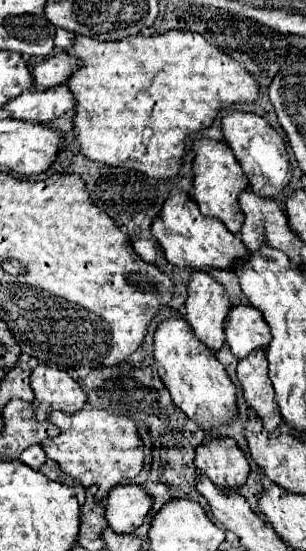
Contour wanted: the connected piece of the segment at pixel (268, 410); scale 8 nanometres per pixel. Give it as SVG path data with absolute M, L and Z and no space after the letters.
M258 349L238 361L238 381L248 407L262 419L266 431L274 431L282 423L282 415L274 403L274 389L268 379L266 351Z

